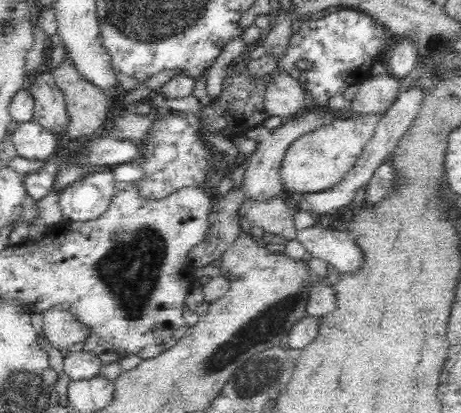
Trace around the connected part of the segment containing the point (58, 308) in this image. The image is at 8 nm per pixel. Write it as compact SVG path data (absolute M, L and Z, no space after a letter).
M56 304L42 312L43 337L52 347L68 352L70 346L85 342L91 329L71 312L71 304Z

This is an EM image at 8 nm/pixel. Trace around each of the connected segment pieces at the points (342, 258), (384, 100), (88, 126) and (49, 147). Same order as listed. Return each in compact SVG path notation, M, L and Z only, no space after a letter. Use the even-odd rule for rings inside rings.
M314 225L298 230L295 239L306 252L332 264L339 272L352 272L362 260L360 249L348 231Z
M386 73L369 77L360 84L356 97L348 107L358 115L387 111L398 92L398 82L399 79Z
M65 56L64 62L57 68L51 67L49 73L56 81L56 84L62 90L67 113L70 115L71 125L68 127L66 138L78 139L82 136L90 136L96 131L104 129L108 123L108 104L107 92L86 80L79 69L75 67L74 60L71 56Z
M36 121L19 123L12 133L12 143L19 156L29 160L45 160L56 152L57 138Z

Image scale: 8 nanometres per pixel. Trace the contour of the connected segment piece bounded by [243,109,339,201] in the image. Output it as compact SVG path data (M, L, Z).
M325 109L313 110L302 113L299 117L292 118L291 121L281 124L273 130L258 130L253 128L247 130L244 136L248 136L248 139L258 141L258 148L249 159L248 168L244 174L243 191L244 196L254 201L267 201L280 196L285 196L286 193L283 189L283 183L281 182L281 163L283 162L287 148L292 142L300 135L306 132L312 132L313 129L318 128L322 124L328 124L335 118L339 118L339 112L334 112L334 115L327 114Z

